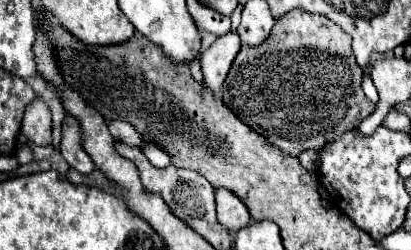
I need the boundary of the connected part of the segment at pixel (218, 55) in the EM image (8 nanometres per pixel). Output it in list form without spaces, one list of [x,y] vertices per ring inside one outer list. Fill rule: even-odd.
[[[229,32],[225,36],[219,36],[207,52],[201,54],[201,72],[203,72],[203,86],[211,92],[219,92],[221,84],[229,72],[229,66],[235,58],[235,54],[241,48],[241,40],[237,32]]]

